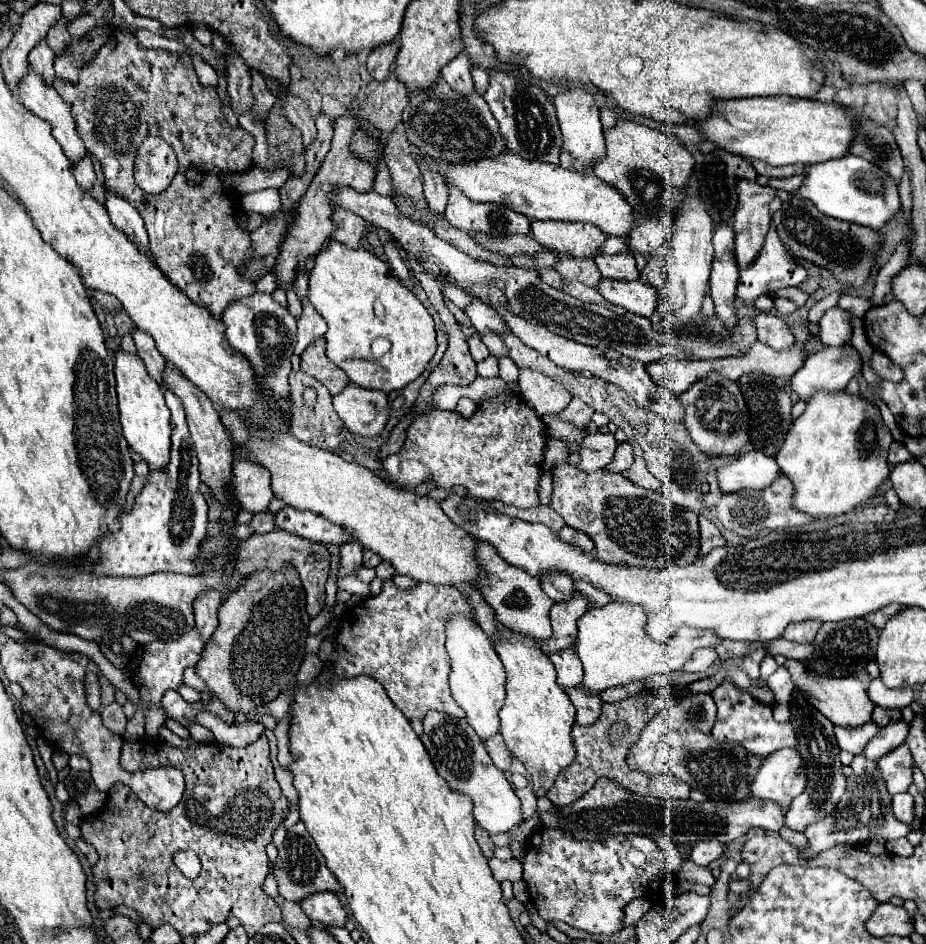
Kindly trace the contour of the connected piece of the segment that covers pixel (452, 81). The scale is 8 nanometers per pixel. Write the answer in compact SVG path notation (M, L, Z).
M460 52L452 62L442 68L442 78L460 94L470 94L474 90L474 82L470 76L470 56L468 52Z

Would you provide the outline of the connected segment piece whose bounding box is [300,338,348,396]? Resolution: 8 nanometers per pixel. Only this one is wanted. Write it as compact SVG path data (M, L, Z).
M316 338L312 344L308 344L308 348L300 354L300 360L302 372L320 380L332 396L336 396L348 384L348 376L328 360L324 338Z

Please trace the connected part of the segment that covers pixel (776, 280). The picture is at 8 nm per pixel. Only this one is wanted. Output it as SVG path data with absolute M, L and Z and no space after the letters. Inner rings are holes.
M770 228L766 234L764 248L756 256L756 260L750 266L740 268L740 280L736 286L736 300L746 306L752 306L760 294L774 294L780 288L800 286L806 280L806 276L808 276L806 268L800 266L796 262L796 258L792 254L788 254L788 250L784 250L784 246L780 246L780 238L776 238L776 230Z

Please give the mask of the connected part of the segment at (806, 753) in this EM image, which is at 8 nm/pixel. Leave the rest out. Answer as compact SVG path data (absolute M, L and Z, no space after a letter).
M794 690L792 700L790 700L790 724L796 730L798 738L798 752L804 760L806 774L808 774L808 784L804 792L792 800L790 810L786 812L786 826L802 832L804 826L818 822L818 818L826 818L846 792L846 776L842 774L842 764L840 764L840 748L834 736L834 724L828 722L826 716L820 714L820 710L812 710L812 704L806 702L804 692Z

